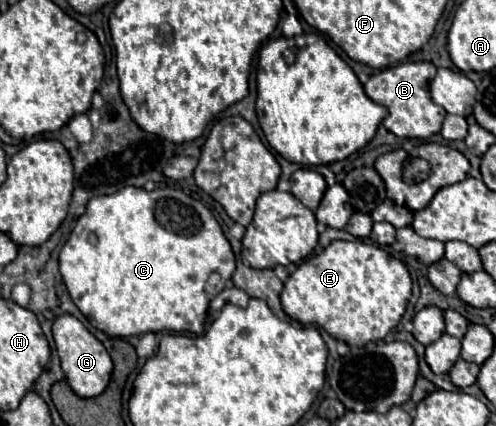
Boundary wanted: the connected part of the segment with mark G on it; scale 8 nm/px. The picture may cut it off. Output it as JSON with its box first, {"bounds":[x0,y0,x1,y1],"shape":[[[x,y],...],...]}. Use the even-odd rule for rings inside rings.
{"bounds":[52,315,112,397],"shape":[[[60,315],[52,325],[52,335],[58,349],[62,371],[72,391],[80,397],[100,395],[106,389],[112,373],[112,359],[104,349],[104,345],[74,315]]]}

